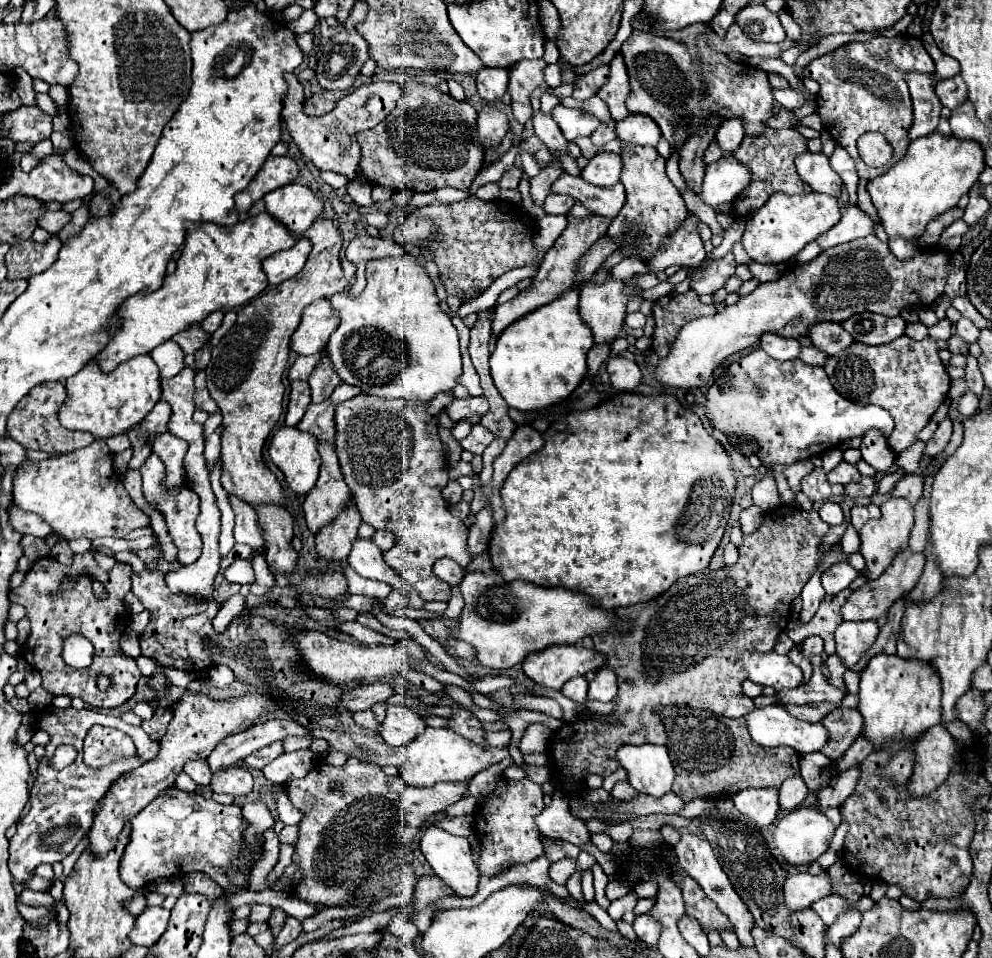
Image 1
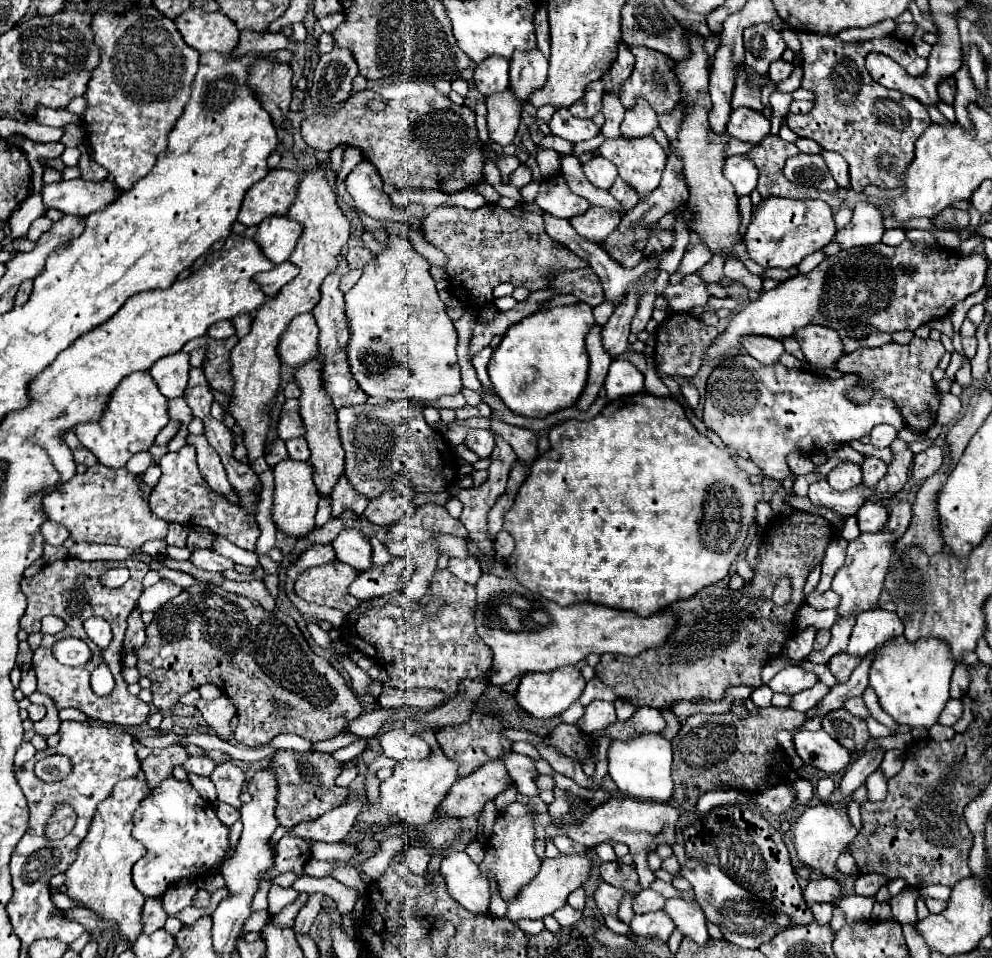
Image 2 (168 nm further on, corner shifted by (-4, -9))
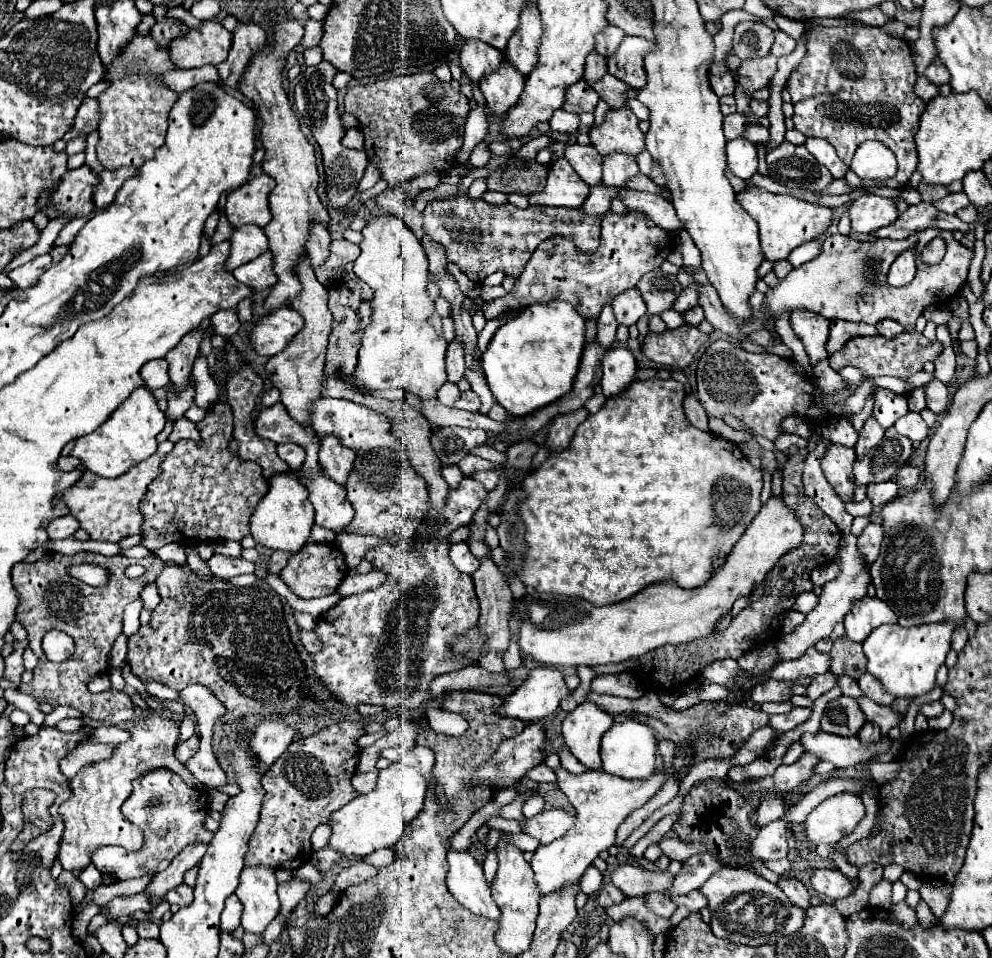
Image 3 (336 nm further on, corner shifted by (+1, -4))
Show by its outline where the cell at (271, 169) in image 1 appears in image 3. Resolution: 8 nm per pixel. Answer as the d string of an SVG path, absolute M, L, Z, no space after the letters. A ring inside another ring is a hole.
M268 175L254 177L246 181L242 187L234 189L226 199L226 215L234 229L254 223L258 227L266 227L272 219L268 211L268 195L274 187L274 179Z

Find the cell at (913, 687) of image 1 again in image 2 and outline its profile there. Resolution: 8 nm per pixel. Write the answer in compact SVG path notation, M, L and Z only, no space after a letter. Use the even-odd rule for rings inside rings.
M903 636L893 640L897 640L893 648L877 652L869 672L869 686L875 690L881 708L895 722L909 728L931 728L949 700L949 680L955 668L953 660L949 660L949 648L941 640L919 640L917 644L909 644Z

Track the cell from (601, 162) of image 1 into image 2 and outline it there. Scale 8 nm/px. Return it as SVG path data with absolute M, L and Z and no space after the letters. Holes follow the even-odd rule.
M593 156L587 164L583 164L583 172L589 182L603 190L609 190L617 178L617 168L603 156Z

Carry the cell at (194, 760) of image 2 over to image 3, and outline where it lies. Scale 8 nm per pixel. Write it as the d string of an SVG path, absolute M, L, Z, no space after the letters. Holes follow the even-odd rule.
M192 735L190 739L178 743L178 745L176 745L176 759L182 761L182 763L186 763L186 759L190 759L190 757L198 751L198 743L200 743L198 735Z

